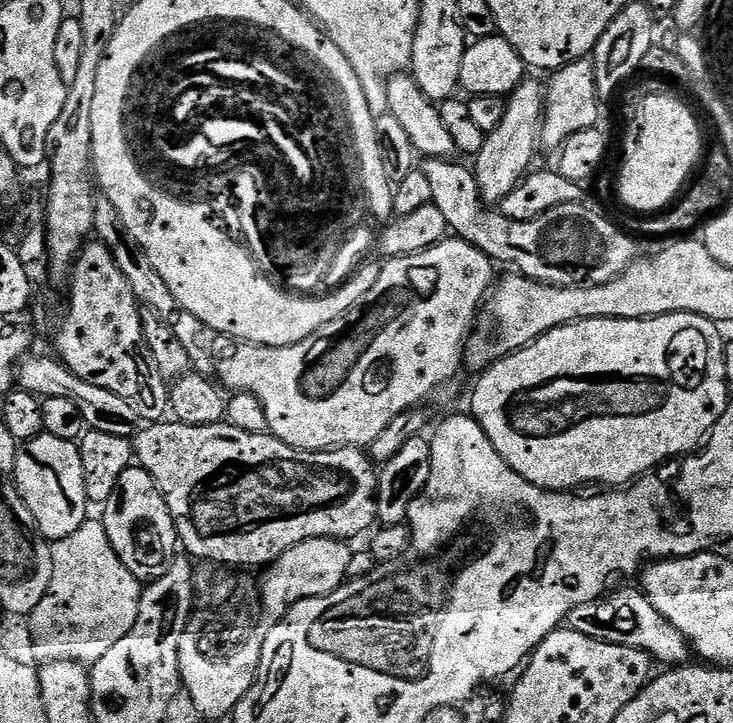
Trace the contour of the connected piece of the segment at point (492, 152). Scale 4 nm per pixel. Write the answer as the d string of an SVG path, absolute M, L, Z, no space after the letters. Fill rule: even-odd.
M526 78L507 97L506 103L508 109L505 110L500 125L485 135L482 150L474 157L474 171L480 198L488 206L499 205L519 187L533 167L531 164L536 156L536 147L539 149L542 144L546 107L546 92L542 84L532 78Z

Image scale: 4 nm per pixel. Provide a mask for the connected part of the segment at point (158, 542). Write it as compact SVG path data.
M139 466L126 469L102 512L110 546L114 546L114 554L122 558L122 566L126 566L136 580L151 582L168 573L168 565L178 549L176 523L147 470Z

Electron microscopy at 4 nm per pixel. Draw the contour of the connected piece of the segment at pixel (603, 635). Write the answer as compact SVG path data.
M617 590L603 598L595 600L593 604L578 606L568 616L566 624L569 629L582 634L591 640L606 642L607 644L626 644L629 648L637 648L651 656L657 665L684 666L689 663L690 645L682 635L654 606L648 601L643 591L624 592Z

